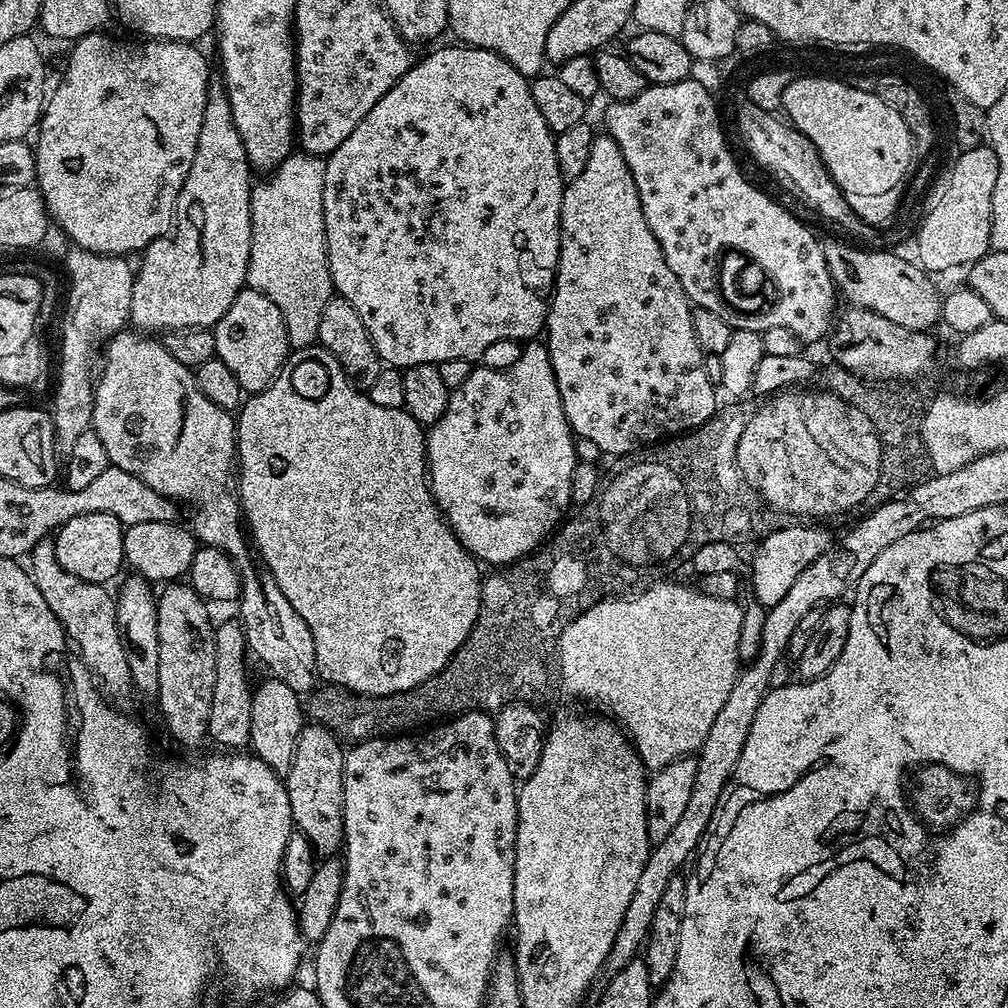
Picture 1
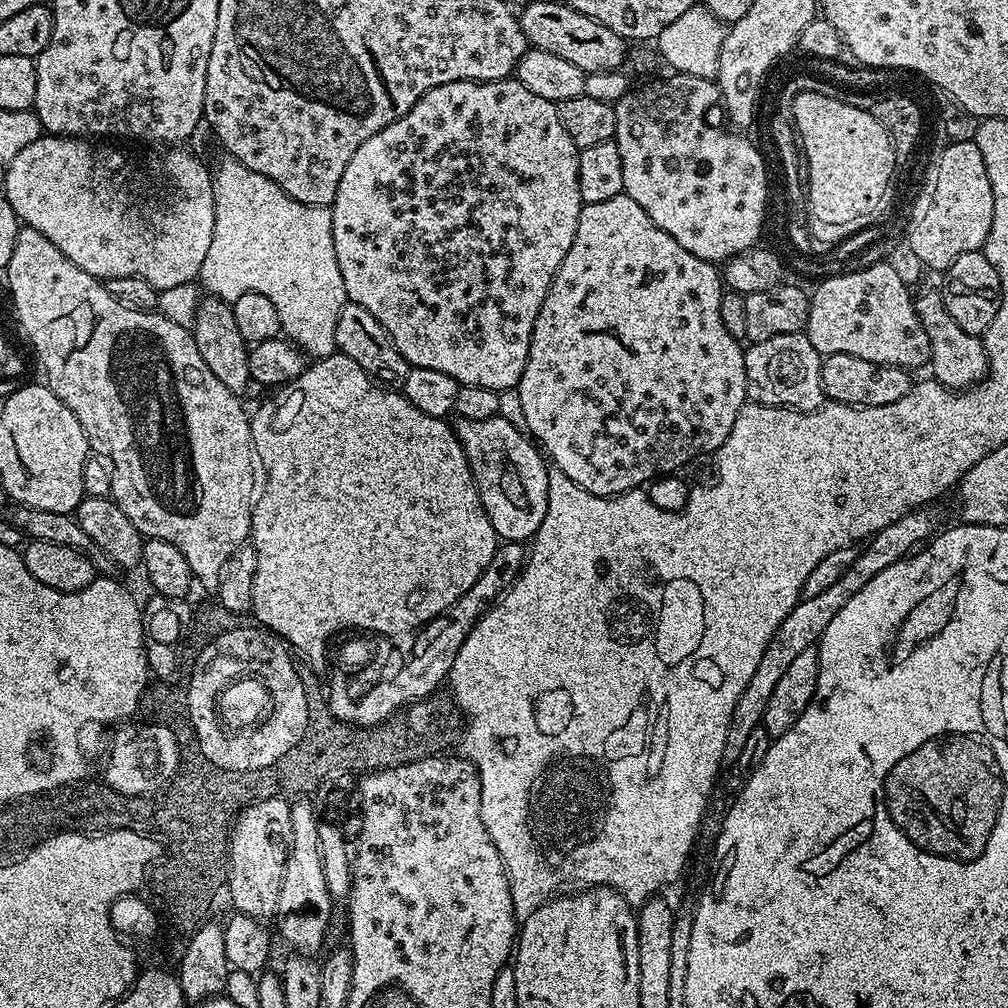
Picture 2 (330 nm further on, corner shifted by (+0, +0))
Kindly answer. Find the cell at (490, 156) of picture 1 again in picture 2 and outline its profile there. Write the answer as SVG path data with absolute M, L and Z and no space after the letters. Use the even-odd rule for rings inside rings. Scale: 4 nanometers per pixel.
M518 79L459 80L458 82L446 82L442 86L434 86L434 90L426 93L405 116L398 117L394 122L390 122L390 126L378 130L378 134L366 138L366 142L362 142L362 146L358 146L358 150L354 150L354 158L350 158L350 162L346 162L346 170L342 170L342 182L338 182L338 190L334 202L330 205L330 211L332 214L332 233L334 234L334 254L338 258L338 266L342 270L342 282L348 291L349 301L370 310L370 314L374 314L374 318L378 318L380 325L388 331L388 335L396 343L396 349L408 359L411 367L442 370L442 374L450 374L450 378L454 378L457 384L461 386L473 384L499 393L515 389L520 383L520 376L524 373L524 367L528 361L528 347L532 341L532 327L536 324L536 316L540 313L540 308L548 296L548 289L552 286L552 280L556 277L560 263L566 258L566 254L574 242L574 234L578 230L578 218L582 207L580 191L578 190L579 157L576 144L570 138L570 134L566 134L566 130L562 127L562 118L558 118L556 104L551 100L541 98L538 94L533 94L530 90L526 90L526 86L522 86L522 82Z

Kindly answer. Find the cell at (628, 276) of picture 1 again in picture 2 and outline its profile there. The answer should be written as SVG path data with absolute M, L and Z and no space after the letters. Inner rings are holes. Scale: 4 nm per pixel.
M621 194L606 198L606 202L594 202L581 207L574 242L560 263L552 286L548 289L548 296L536 316L536 324L532 327L528 361L518 385L527 435L543 449L547 459L553 465L556 463L555 467L566 474L566 478L570 478L570 482L582 486L582 490L595 496L618 496L647 485L661 474L675 473L695 456L704 458L712 449L712 444L720 444L720 440L730 434L741 408L748 400L748 387L744 348L728 333L724 316L720 313L720 288L722 276L717 265L690 254L690 250L682 250L682 246L678 246L678 242L674 242L666 230L659 228L650 214L646 214L646 210L634 202L634 198Z

